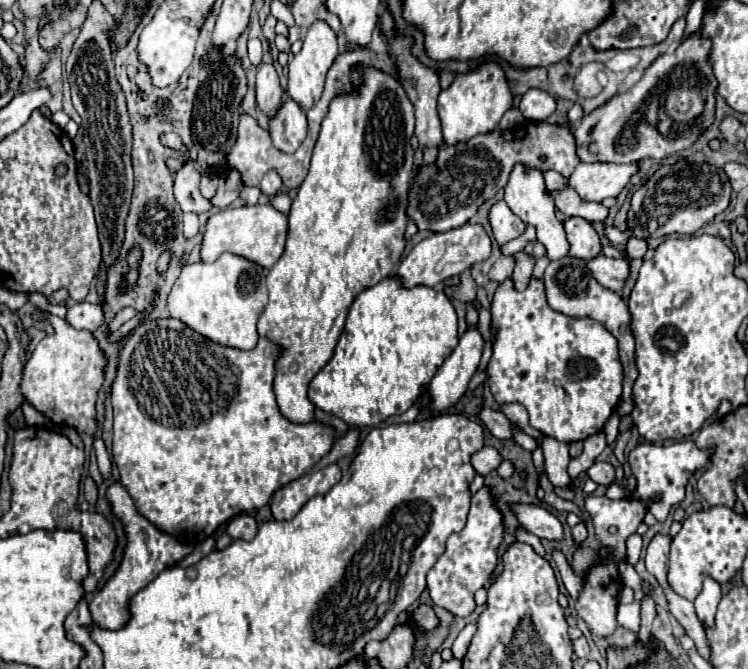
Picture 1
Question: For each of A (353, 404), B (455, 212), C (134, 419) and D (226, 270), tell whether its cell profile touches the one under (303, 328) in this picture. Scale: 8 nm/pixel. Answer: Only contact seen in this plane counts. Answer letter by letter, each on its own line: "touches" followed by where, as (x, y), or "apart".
A: touches (339, 337)
B: touches (407, 195)
C: touches (273, 383)
D: touches (265, 305)

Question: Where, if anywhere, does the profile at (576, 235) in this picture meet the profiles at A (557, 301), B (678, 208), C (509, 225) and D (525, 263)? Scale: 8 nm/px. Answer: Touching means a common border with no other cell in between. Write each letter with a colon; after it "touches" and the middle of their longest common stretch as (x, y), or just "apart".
A: touches (578, 258)
B: apart
C: apart
D: apart

